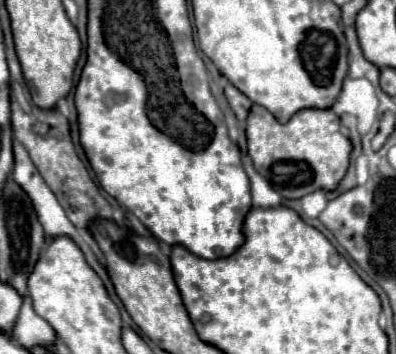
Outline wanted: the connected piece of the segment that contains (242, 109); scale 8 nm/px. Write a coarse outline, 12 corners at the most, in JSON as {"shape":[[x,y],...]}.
{"shape":[[225,86],[229,106],[237,120],[245,120],[249,98],[235,86]]}

